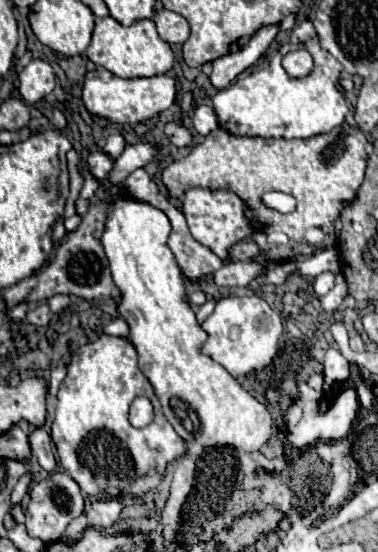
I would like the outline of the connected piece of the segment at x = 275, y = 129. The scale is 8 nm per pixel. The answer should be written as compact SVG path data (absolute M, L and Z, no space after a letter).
M318 37L306 41L302 47L314 57L314 71L308 77L290 79L280 65L282 53L272 59L270 69L263 71L261 57L252 69L250 67L238 75L230 87L214 95L212 101L218 125L232 135L264 139L306 139L342 125L348 115L348 105L336 87L342 71L340 63L320 47Z

